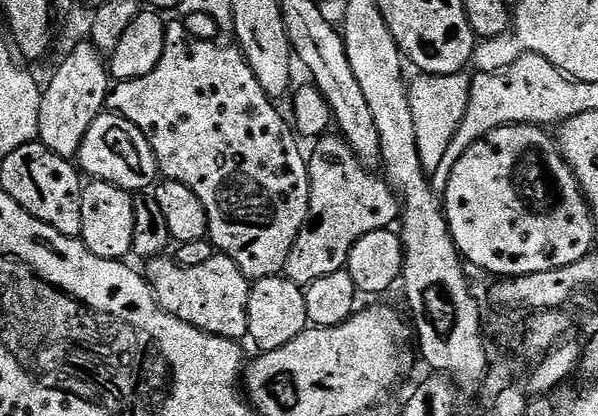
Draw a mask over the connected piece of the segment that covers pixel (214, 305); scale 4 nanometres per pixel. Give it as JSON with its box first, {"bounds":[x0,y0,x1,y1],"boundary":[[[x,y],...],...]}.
{"bounds":[146,252,250,340],"boundary":[[[217,252],[206,264],[182,268],[171,257],[153,258],[147,263],[146,277],[156,302],[178,320],[186,320],[207,334],[244,340],[248,338],[248,292],[250,279],[226,255]]]}

